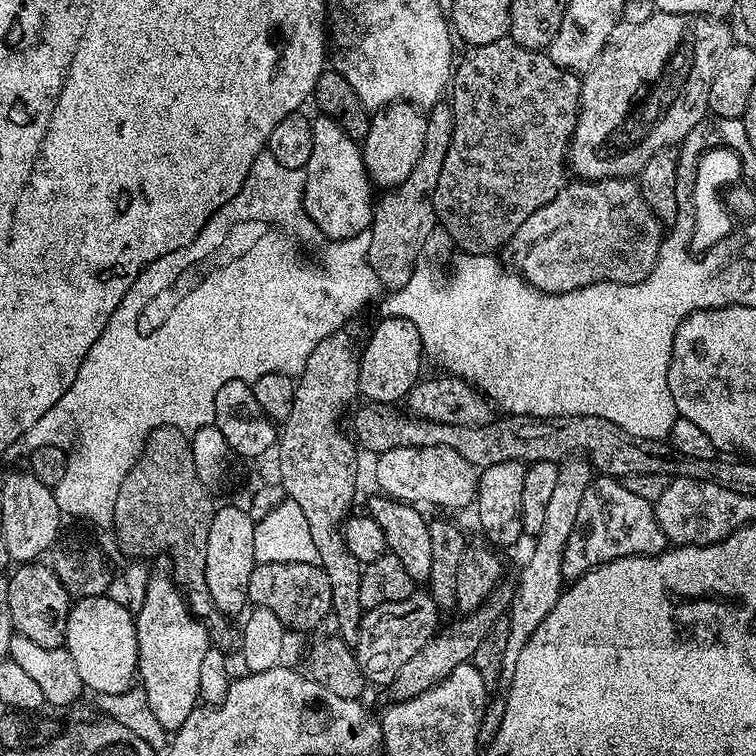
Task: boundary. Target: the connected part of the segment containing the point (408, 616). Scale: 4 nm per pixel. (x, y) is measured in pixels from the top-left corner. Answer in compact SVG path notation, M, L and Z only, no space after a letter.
M423 591L412 592L410 598L402 598L402 602L386 602L386 606L365 611L360 620L360 633L354 651L358 666L369 685L391 685L392 679L399 674L404 663L418 654L418 650L422 650L422 646L426 646L426 642L430 642L430 638L441 627L442 610L434 602L432 595Z

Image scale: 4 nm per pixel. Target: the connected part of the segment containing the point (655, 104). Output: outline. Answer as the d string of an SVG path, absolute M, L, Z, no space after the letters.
M653 11L650 18L627 30L629 32L624 37L613 39L600 51L596 63L588 69L580 85L580 113L576 116L572 141L568 143L566 164L582 180L639 177L642 166L646 166L654 154L685 140L690 130L709 115L710 82L714 82L720 60L734 43L732 32L724 22L707 16Z

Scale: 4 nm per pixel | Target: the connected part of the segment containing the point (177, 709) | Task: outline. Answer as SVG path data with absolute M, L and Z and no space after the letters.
M153 573L147 582L146 600L135 613L139 648L137 673L147 703L167 732L179 729L197 707L200 665L210 647L207 627L192 616L191 609L169 573Z

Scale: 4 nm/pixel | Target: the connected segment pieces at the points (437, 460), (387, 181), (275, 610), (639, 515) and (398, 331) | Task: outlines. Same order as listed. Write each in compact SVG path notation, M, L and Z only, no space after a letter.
M396 447L377 457L379 491L393 500L418 506L436 504L444 508L466 508L475 503L479 473L456 450L449 447Z
M407 102L388 104L375 109L370 116L370 130L362 142L364 165L368 178L380 190L391 190L410 178L410 170L418 166L426 142L426 116Z
M274 562L257 564L250 574L248 599L257 608L270 610L284 624L285 629L293 632L308 632L316 628L324 619L329 619L332 611L330 578L321 570L319 564L302 562Z
M600 476L593 479L588 485L586 494L582 494L582 502L578 506L578 522L570 534L570 538L564 544L562 554L561 575L565 581L575 582L579 576L596 568L600 564L608 564L618 558L627 556L656 556L669 547L670 541L664 537L663 530L656 521L654 504L646 498L640 498L634 494L627 483L610 476Z
M385 315L383 319L360 354L360 396L374 404L395 405L403 401L416 381L421 379L420 356L425 355L425 350L414 322L390 315Z

